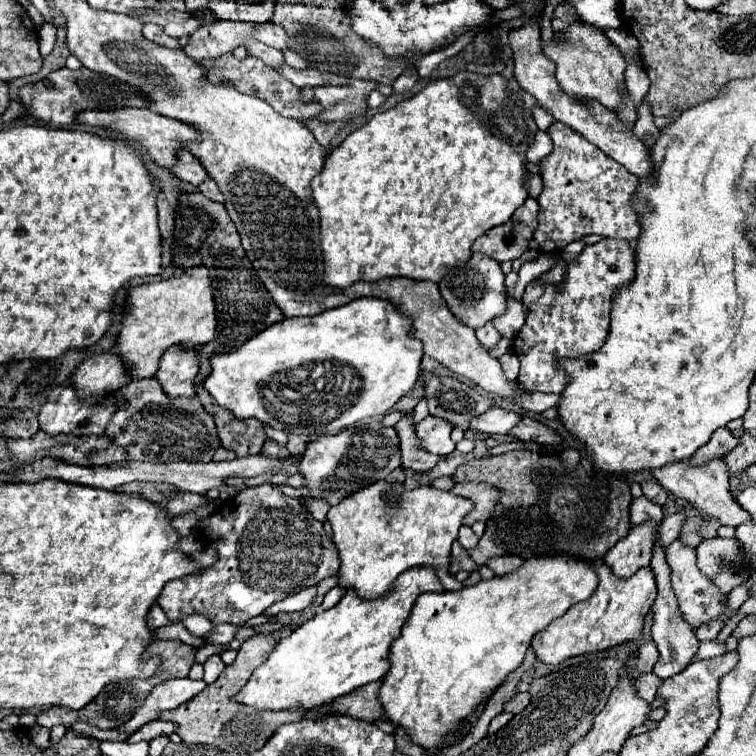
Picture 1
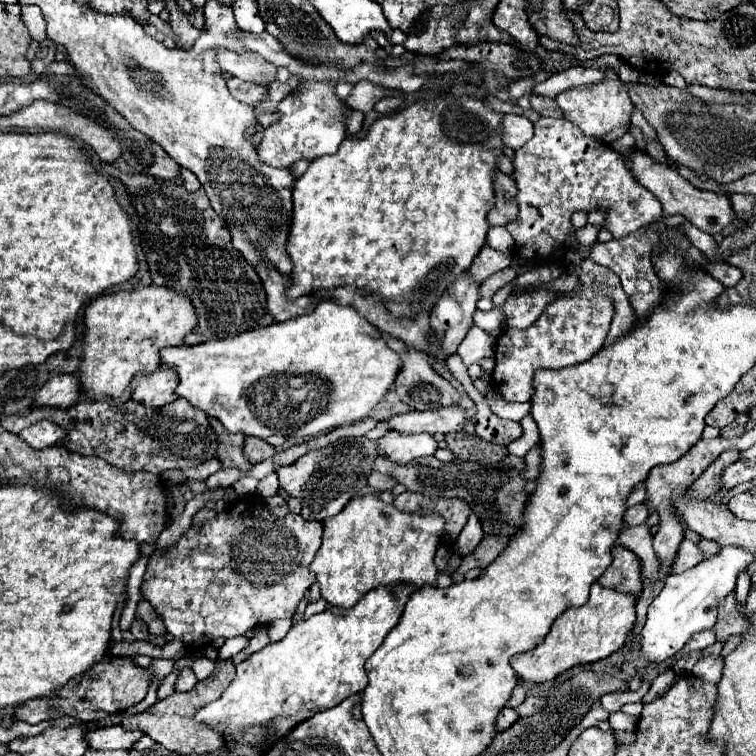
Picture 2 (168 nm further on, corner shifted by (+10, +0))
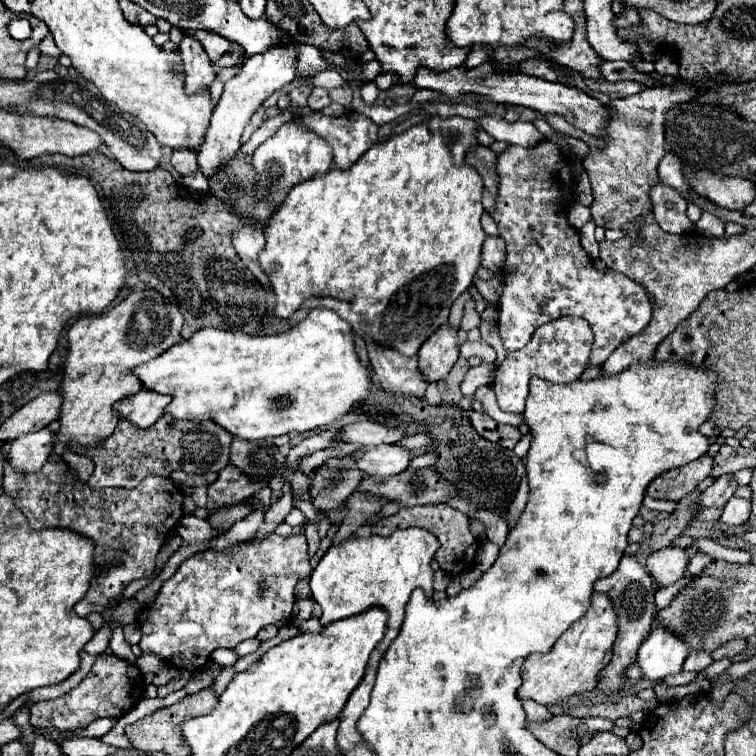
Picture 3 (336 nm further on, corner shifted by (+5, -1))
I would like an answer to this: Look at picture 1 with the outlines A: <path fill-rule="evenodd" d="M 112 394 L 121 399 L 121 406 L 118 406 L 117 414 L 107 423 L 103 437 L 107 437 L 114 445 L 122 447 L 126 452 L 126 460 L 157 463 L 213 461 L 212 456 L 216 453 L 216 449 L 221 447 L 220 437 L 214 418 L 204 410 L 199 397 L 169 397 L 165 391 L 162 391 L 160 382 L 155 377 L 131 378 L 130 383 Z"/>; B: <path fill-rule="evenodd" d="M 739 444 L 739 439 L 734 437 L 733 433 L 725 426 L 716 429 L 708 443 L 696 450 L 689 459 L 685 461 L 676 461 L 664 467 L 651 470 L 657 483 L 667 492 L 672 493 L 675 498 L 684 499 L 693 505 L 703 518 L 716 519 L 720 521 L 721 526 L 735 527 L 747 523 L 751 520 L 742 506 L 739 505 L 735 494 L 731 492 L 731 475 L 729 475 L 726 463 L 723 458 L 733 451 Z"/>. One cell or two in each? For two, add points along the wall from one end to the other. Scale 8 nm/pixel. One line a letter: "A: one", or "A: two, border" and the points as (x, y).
A: one
B: two, border (687, 459), (693, 465), (706, 464), (713, 458), (722, 459)

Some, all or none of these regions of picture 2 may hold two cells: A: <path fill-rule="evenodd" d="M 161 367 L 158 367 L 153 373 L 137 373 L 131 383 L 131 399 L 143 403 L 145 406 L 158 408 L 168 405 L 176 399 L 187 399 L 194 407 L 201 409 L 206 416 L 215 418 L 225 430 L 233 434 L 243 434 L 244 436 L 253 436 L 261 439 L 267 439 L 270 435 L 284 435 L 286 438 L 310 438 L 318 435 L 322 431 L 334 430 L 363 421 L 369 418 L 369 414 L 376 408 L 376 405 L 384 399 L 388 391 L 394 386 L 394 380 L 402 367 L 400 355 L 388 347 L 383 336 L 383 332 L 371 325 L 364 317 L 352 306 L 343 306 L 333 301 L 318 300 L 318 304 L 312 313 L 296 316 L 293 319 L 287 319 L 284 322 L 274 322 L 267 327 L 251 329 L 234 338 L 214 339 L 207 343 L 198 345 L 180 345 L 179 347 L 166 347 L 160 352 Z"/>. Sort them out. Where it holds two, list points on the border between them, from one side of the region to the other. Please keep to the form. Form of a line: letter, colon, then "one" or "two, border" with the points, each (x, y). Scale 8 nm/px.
A: two, border (161, 366), (172, 367), (177, 372), (178, 382), (175, 387), (175, 394), (178, 398)

